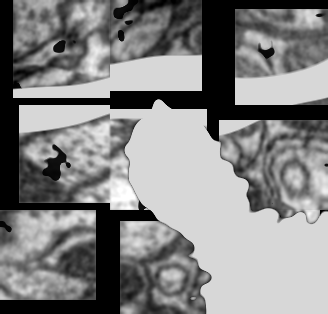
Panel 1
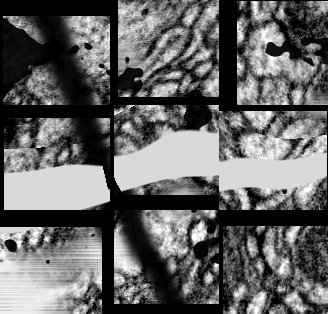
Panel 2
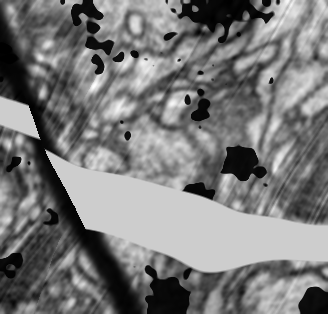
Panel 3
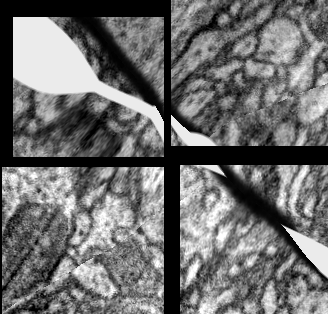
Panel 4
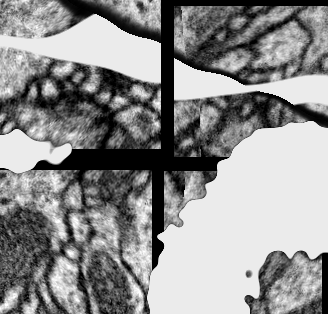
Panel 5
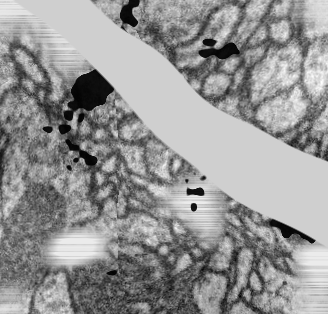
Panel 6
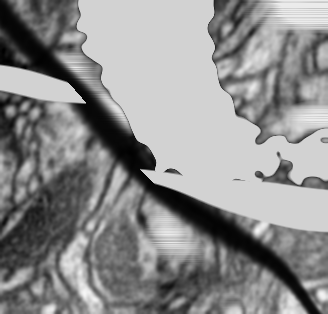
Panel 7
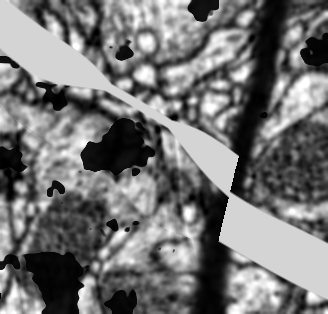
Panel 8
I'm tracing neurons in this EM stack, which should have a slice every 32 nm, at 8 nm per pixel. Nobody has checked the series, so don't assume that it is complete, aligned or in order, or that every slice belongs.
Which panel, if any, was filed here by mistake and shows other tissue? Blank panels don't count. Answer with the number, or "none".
1

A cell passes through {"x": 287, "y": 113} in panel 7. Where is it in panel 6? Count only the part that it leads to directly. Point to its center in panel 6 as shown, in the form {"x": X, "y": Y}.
{"x": 281, "y": 114}

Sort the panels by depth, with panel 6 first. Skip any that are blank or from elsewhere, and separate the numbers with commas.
6, 2, 8, 4, 3, 7, 5

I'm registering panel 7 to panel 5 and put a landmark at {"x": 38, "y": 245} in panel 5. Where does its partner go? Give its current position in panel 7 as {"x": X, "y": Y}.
{"x": 65, "y": 221}

